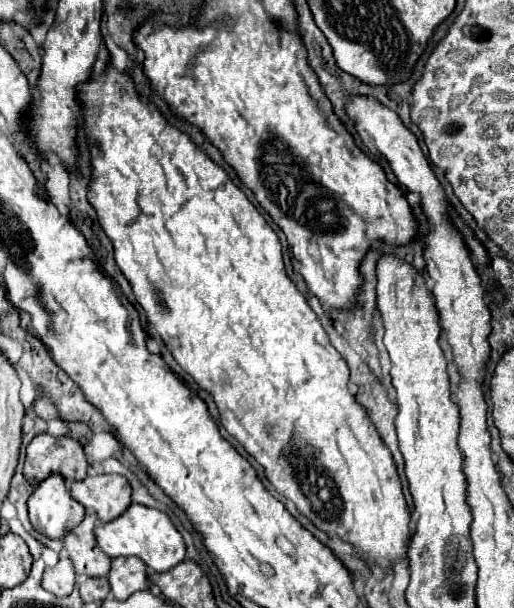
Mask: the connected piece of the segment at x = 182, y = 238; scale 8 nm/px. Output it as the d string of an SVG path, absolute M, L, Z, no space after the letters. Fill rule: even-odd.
M106 68L100 78L90 78L84 86L80 86L80 100L84 106L86 132L90 136L90 154L92 154L92 174L94 182L88 186L88 200L98 212L98 220L114 244L114 258L126 280L130 282L138 304L144 308L150 324L162 336L164 344L172 352L174 360L196 380L196 384L210 392L216 408L220 412L220 422L230 436L234 436L244 450L264 468L266 478L276 488L276 492L296 504L302 516L306 516L318 530L338 536L344 542L350 542L360 556L366 560L366 566L374 572L392 570L398 562L408 562L408 546L410 546L410 512L402 492L402 482L396 474L396 464L392 460L390 450L384 440L376 432L376 426L368 418L364 406L356 402L356 396L348 388L350 370L344 358L334 350L326 332L320 326L320 320L308 306L306 298L300 294L296 284L286 276L286 266L282 260L282 246L276 232L268 226L264 216L250 204L244 192L234 186L228 174L216 166L200 148L192 144L192 140L178 132L174 126L168 126L160 112L138 98L132 80L126 74L120 74L116 68ZM126 88L126 94L120 90Z

